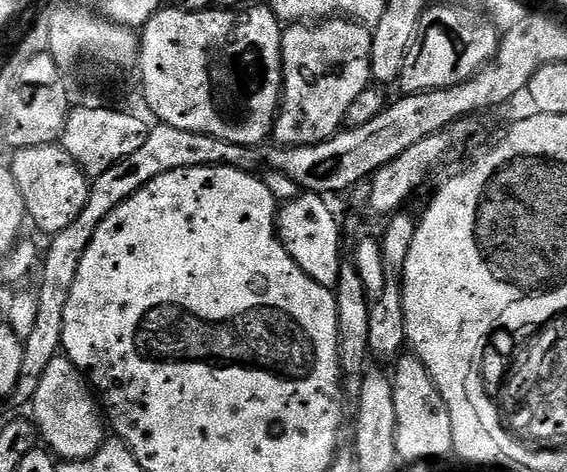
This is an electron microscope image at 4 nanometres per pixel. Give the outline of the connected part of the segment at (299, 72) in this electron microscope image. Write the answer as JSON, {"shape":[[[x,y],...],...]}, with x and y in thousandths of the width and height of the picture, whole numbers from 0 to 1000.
{"shape":[[[575,40],[564,49],[517,49],[508,55],[496,72],[496,169],[499,174],[499,203],[496,208],[496,227],[489,235],[489,258],[481,265],[478,284],[480,297],[490,309],[510,307],[511,311],[541,311],[556,303],[570,303],[584,294],[594,282],[601,280],[608,265],[608,246],[619,218],[640,201],[640,193],[653,186],[658,153],[654,150],[654,91],[658,72],[653,55],[638,53],[635,44],[619,44],[614,40]]]}

